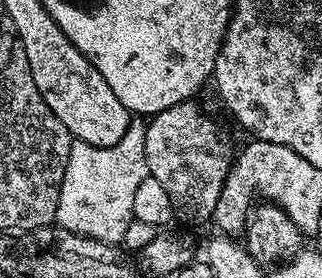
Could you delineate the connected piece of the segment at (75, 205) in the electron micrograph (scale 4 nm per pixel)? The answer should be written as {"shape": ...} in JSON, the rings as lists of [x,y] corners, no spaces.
{"shape":[[[136,120],[125,131],[124,138],[120,138],[112,147],[96,148],[79,140],[71,141],[68,166],[65,168],[64,182],[61,184],[60,202],[57,203],[57,227],[115,246],[123,243],[122,240],[126,236],[124,246],[130,252],[140,252],[155,238],[155,227],[135,221],[133,214],[136,189],[149,175],[144,152],[145,132],[145,125]]]}

